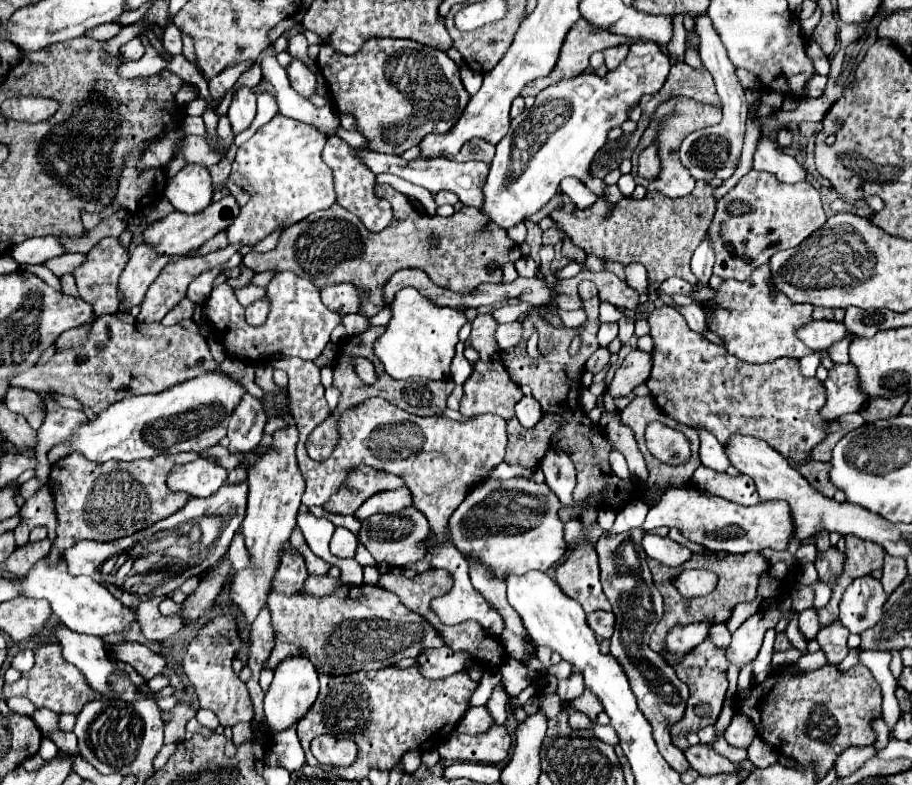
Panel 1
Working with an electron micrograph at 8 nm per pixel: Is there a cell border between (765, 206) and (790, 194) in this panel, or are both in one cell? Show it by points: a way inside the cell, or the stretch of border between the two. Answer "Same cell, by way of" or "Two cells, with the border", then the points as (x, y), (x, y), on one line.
Same cell, by way of (776, 197)

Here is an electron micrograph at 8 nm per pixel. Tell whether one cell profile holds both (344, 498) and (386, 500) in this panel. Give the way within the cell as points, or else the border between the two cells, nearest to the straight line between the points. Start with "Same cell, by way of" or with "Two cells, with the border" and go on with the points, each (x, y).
Two cells, with the border (354, 515), (355, 511), (375, 493), (398, 489), (404, 486)

